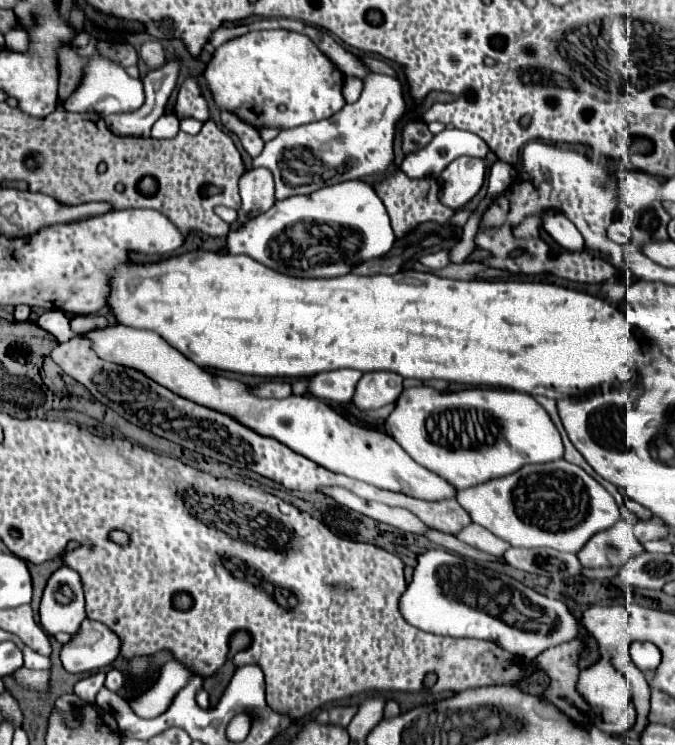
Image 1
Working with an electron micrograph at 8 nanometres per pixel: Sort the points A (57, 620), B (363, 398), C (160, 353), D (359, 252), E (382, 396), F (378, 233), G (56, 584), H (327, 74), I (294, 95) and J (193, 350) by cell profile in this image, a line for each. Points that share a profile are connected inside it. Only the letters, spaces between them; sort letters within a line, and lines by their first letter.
A G
B E
C
D F
H I
J

